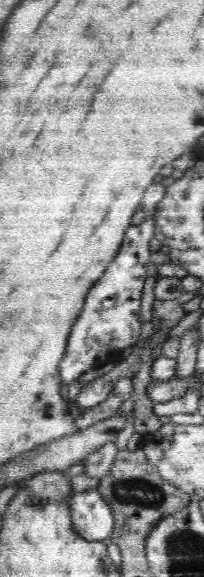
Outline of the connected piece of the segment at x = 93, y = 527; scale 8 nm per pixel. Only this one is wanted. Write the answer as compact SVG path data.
M98 491L78 493L72 501L75 528L90 540L108 539L115 527L114 512Z

